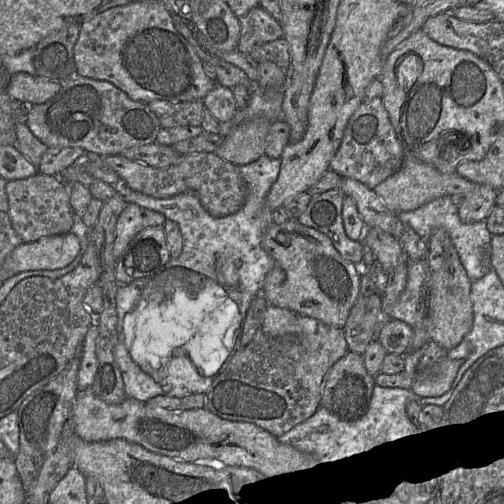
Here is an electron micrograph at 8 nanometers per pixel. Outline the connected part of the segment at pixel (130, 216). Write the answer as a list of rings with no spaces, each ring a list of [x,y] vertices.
[[[127,204],[118,218],[114,256],[119,258],[128,243],[142,230],[149,227],[163,227],[166,218],[163,214],[136,204]]]

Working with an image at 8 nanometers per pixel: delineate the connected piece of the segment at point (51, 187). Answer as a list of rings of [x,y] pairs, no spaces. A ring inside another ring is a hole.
[[[37,173],[34,176],[9,180],[6,184],[8,215],[12,226],[23,242],[33,242],[42,237],[66,234],[74,223],[70,204],[70,187],[59,176]]]

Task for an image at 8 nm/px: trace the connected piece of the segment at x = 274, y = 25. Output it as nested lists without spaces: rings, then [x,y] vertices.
[[[260,6],[238,18],[240,35],[237,51],[239,52],[249,54],[257,45],[284,37],[282,25]]]

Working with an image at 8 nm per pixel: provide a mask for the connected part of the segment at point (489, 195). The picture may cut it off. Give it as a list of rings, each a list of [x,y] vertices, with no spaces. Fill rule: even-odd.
[[[477,184],[475,189],[465,196],[464,201],[458,206],[458,215],[463,223],[474,223],[485,220],[494,206],[498,190]]]

